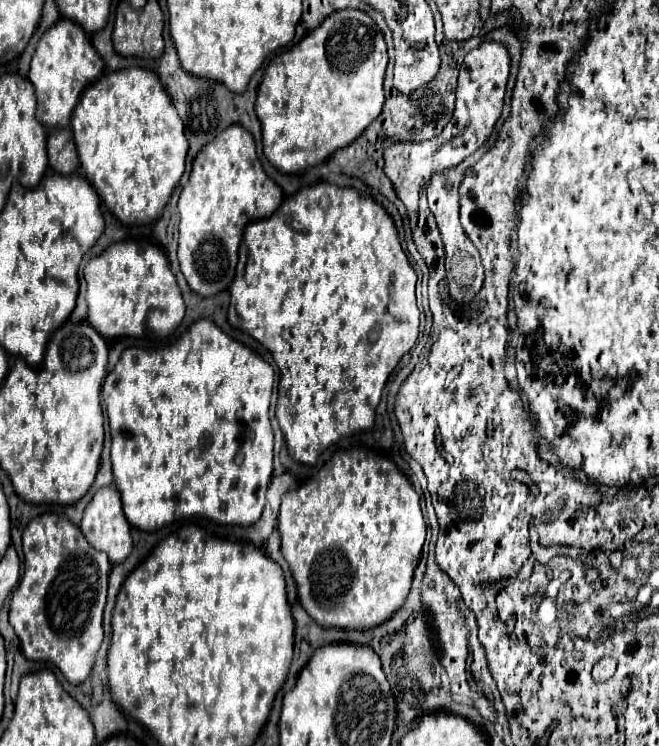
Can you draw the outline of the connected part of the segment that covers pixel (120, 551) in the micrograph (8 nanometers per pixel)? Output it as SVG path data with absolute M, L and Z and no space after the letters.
M115 486L99 488L95 492L95 496L91 498L91 502L87 504L83 520L81 520L81 530L87 538L87 542L91 542L91 546L95 546L95 550L105 552L109 556L111 564L117 564L117 562L123 562L127 558L127 554L131 552L133 540L131 540L131 530L129 528L131 526L129 526L129 522L123 514L123 508L121 508L119 490Z

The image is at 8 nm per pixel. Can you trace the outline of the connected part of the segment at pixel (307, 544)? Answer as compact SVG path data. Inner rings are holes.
M361 448L337 452L311 480L289 490L281 502L277 528L281 534L281 554L289 562L305 612L319 626L347 630L375 628L403 606L427 530L419 494L409 478L387 456Z

